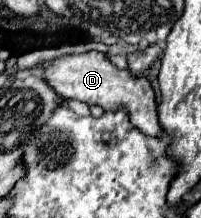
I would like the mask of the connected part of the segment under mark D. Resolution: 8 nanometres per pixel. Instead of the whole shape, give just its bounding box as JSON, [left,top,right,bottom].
[37,51,163,137]

